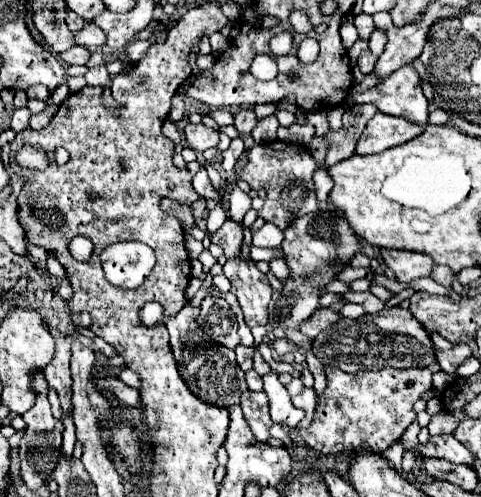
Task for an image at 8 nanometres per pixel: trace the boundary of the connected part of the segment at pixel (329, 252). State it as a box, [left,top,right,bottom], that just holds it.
[270,210,362,330]

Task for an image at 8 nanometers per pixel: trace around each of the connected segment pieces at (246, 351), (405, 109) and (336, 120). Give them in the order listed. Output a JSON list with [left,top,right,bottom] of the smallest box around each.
[[236,346,254,372],[348,66,428,126],[328,106,344,130]]

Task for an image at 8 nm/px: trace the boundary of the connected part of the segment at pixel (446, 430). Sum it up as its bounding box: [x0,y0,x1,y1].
[428,410,460,436]

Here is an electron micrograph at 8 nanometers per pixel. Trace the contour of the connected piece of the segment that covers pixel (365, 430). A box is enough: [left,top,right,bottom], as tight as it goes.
[298,368,432,454]

